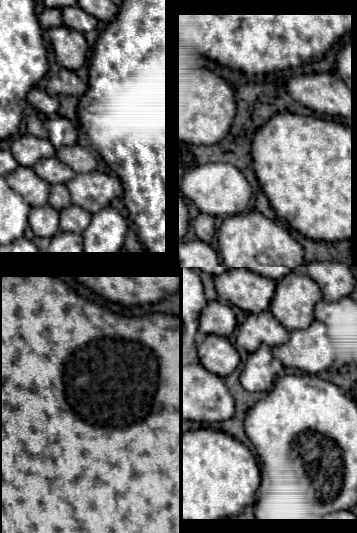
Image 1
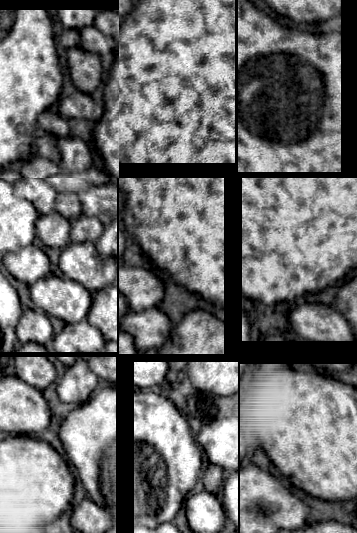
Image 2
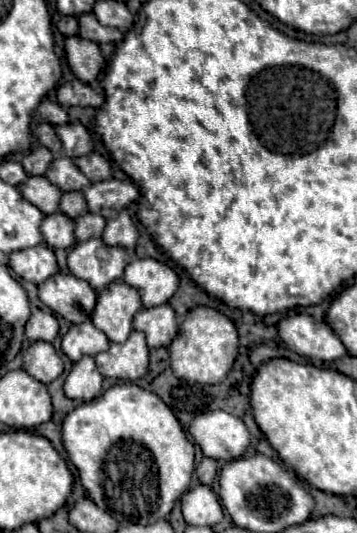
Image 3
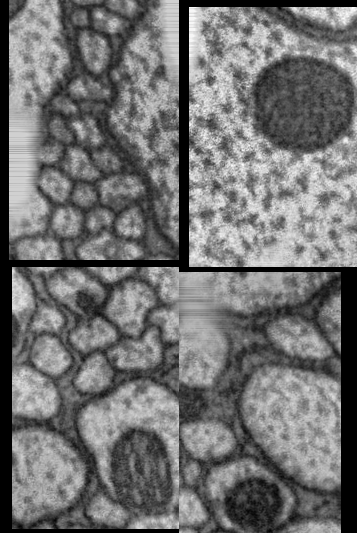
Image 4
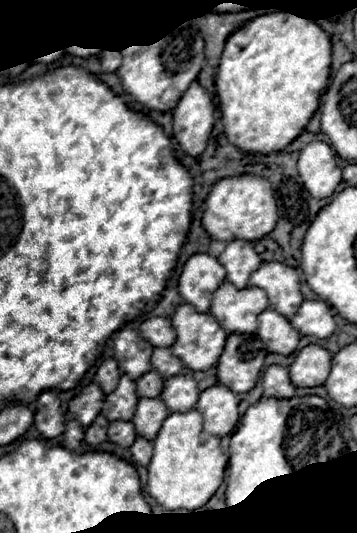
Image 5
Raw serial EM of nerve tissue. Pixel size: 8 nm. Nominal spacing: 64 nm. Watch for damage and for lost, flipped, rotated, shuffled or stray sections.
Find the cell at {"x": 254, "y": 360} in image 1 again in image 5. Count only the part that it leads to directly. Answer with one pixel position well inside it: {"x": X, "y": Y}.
{"x": 313, "y": 317}

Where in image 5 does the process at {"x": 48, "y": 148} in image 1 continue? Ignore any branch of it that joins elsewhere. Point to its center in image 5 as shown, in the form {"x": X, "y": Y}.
{"x": 124, "y": 432}

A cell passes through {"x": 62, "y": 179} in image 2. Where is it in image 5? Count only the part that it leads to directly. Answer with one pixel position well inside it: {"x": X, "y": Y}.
{"x": 121, "y": 403}

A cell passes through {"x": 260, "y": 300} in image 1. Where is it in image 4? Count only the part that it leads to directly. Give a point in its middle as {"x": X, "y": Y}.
{"x": 74, "y": 287}

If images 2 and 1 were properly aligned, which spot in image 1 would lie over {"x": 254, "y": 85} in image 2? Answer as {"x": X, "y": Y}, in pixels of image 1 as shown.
{"x": 84, "y": 370}

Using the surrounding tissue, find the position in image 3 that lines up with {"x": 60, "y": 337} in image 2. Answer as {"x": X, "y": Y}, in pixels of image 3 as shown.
{"x": 65, "y": 338}

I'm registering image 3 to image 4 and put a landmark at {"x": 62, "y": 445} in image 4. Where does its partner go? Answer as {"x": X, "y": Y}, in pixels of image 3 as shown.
{"x": 48, "y": 447}

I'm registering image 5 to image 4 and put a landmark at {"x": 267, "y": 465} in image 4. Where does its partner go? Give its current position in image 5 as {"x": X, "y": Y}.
{"x": 326, "y": 103}

